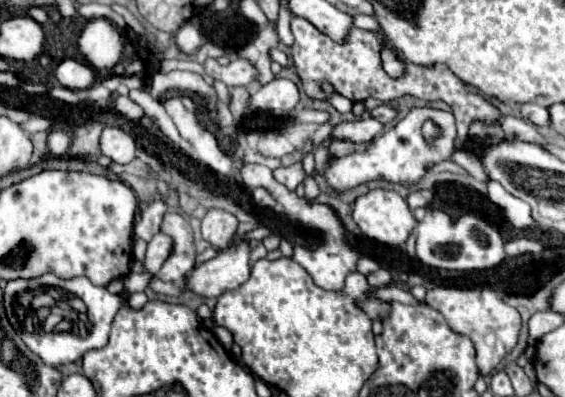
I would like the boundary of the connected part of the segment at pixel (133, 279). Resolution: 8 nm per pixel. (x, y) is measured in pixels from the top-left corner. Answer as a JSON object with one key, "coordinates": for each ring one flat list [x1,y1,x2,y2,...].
{"coordinates":[[145,267,141,269,141,273,131,273,131,275,127,275,125,277,125,289,129,291,129,293,135,293,135,291,145,291,147,287,149,287,149,283,153,281,153,273,149,273]]}

